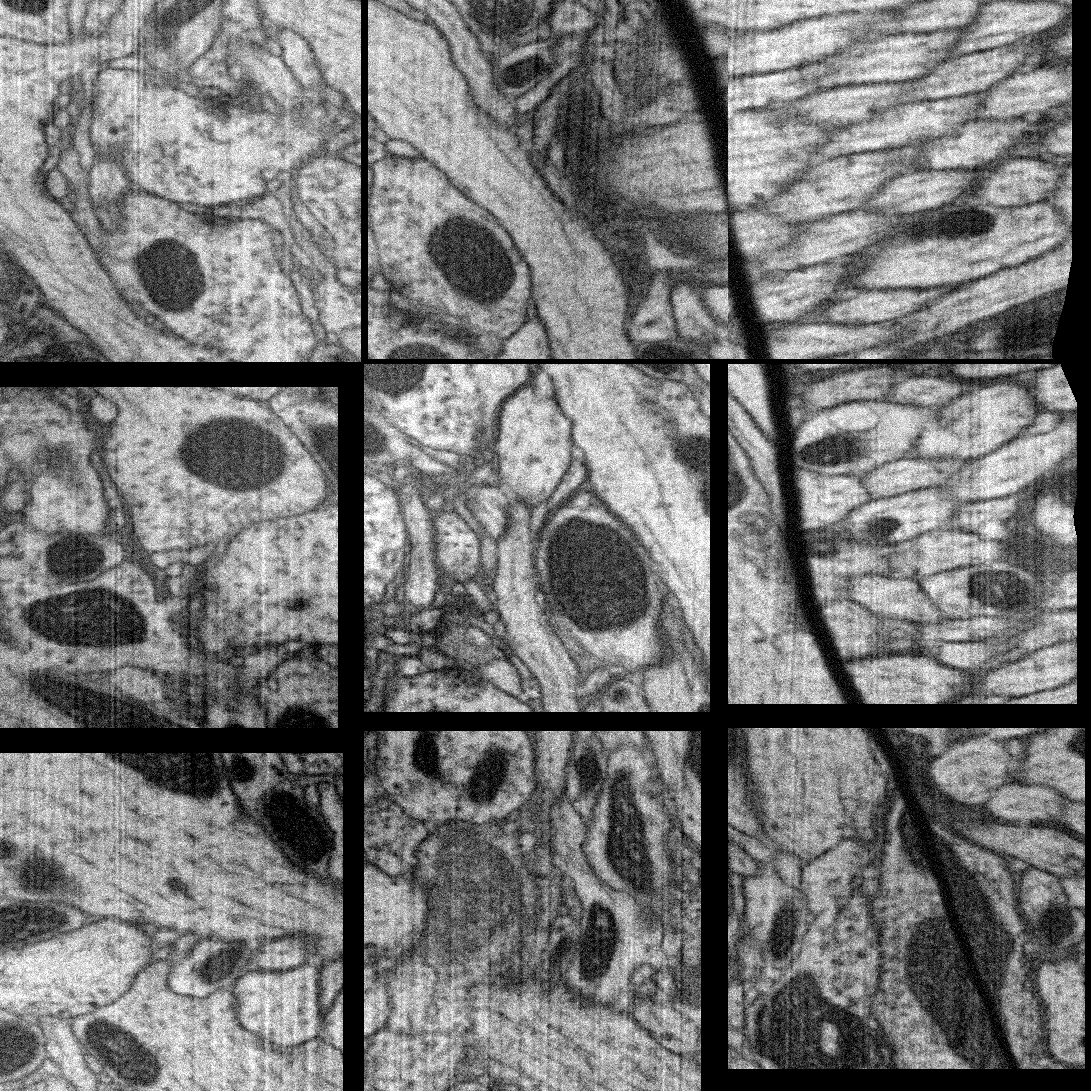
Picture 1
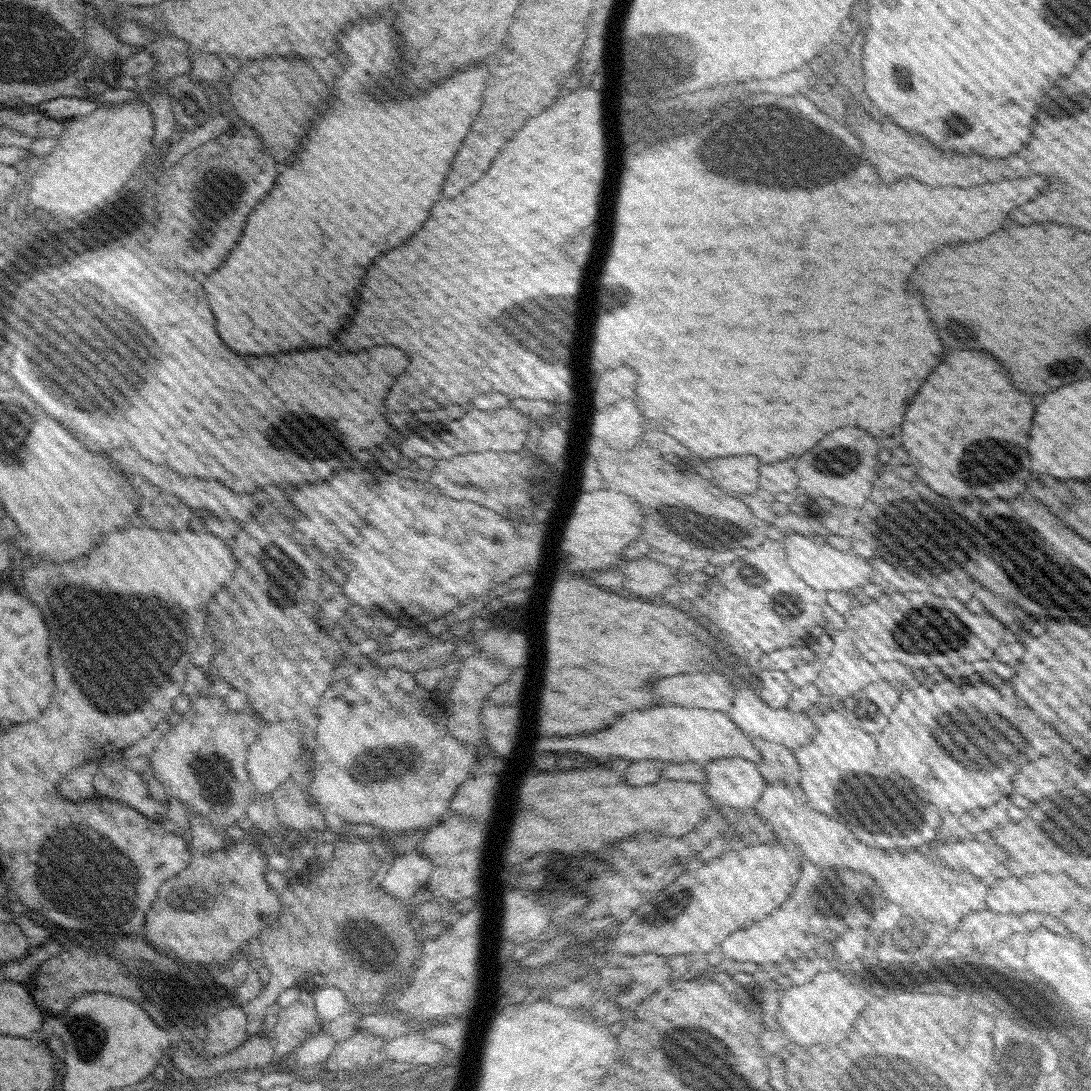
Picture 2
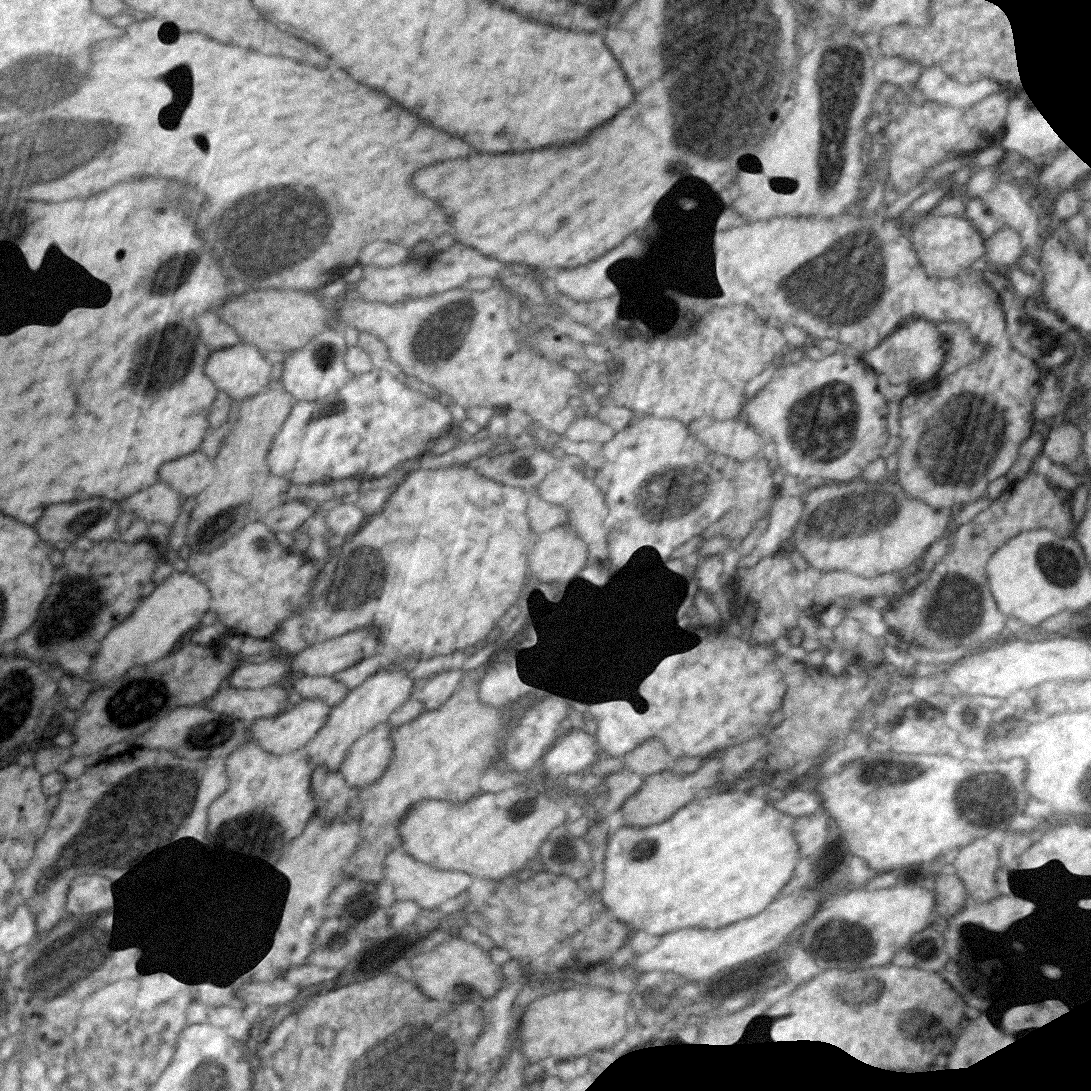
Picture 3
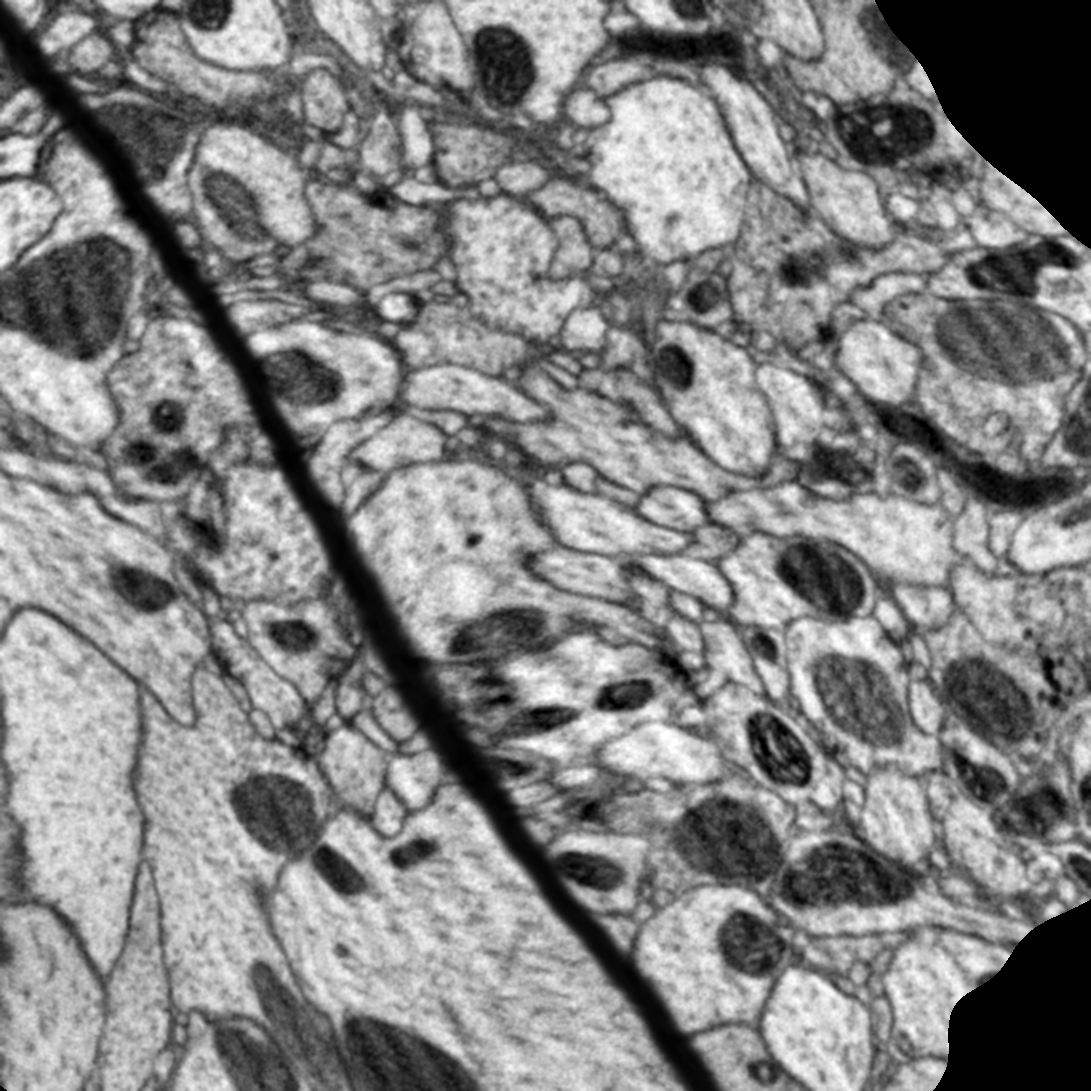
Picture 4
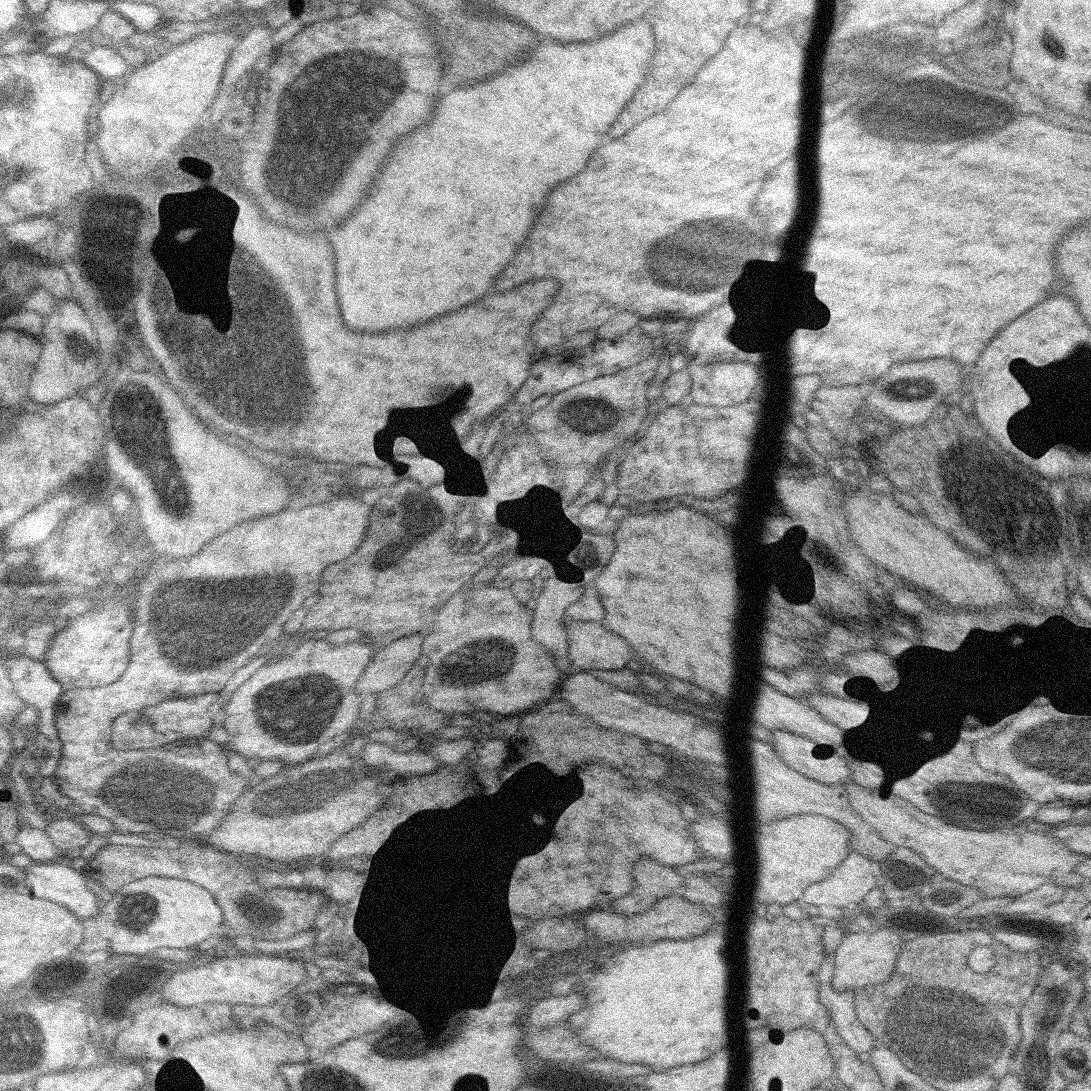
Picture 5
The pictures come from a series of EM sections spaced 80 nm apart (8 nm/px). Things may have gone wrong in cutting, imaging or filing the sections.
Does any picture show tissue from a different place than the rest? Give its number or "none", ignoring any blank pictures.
1

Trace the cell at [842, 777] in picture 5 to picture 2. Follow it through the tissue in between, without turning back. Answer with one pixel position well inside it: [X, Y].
[739, 784]

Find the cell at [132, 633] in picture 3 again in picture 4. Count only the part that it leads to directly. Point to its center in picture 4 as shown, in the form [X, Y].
[653, 748]

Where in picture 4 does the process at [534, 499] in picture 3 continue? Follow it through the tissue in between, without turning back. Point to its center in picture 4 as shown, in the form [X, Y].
[362, 485]

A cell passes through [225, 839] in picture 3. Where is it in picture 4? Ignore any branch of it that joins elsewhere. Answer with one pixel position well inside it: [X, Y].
[771, 578]

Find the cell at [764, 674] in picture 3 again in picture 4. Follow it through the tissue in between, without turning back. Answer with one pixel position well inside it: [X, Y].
[504, 253]

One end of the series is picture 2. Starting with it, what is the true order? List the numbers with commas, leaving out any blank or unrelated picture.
2, 4, 5, 3

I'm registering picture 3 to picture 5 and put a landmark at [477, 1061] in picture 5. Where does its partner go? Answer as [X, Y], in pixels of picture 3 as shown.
[857, 818]

